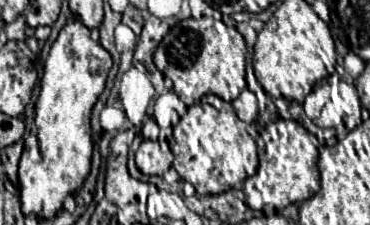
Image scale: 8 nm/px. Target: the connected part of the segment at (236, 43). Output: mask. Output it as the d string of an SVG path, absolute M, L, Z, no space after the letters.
M187 18L171 28L159 44L153 60L155 66L173 80L175 94L191 106L205 94L215 94L227 102L235 100L241 90L247 88L245 54L245 40L235 28L229 28L223 22L217 24L215 18Z

